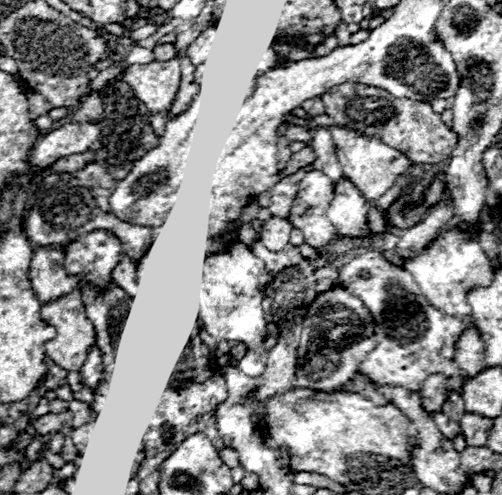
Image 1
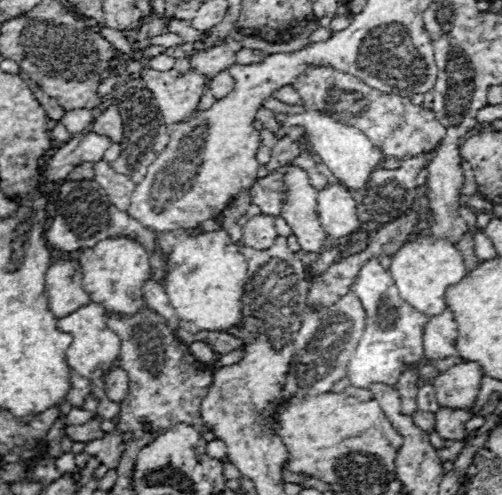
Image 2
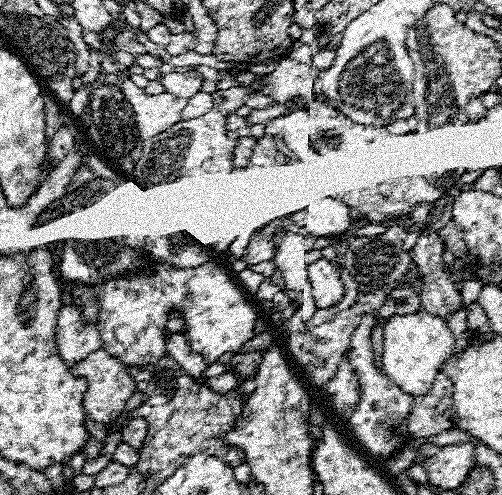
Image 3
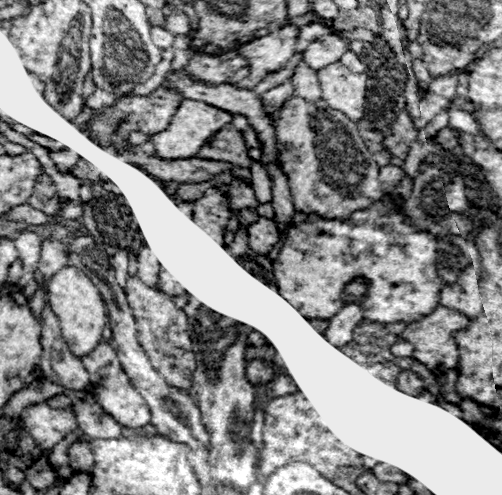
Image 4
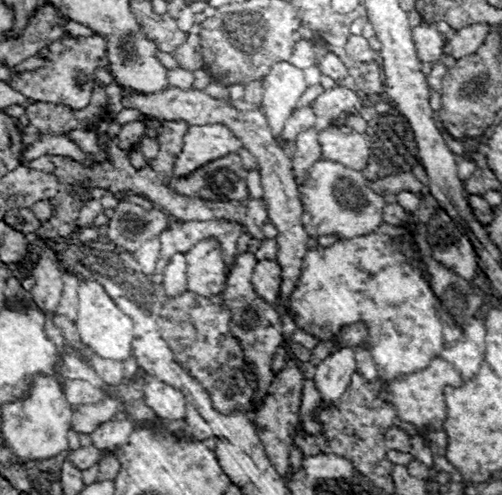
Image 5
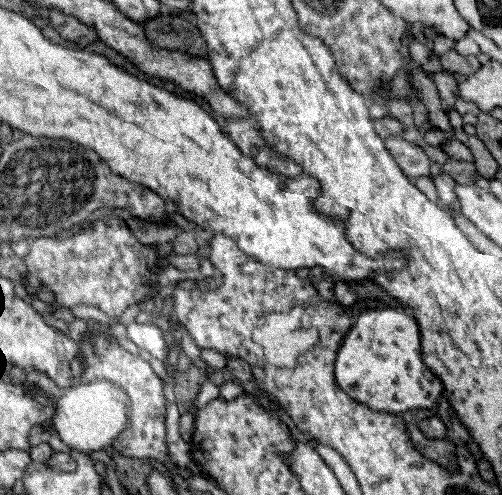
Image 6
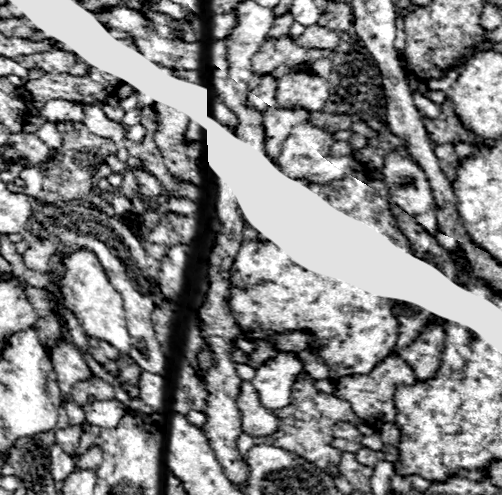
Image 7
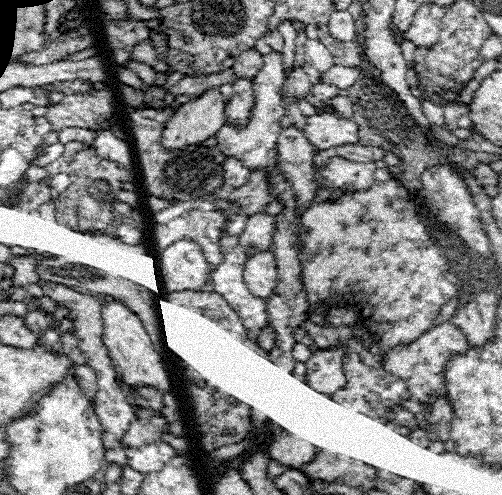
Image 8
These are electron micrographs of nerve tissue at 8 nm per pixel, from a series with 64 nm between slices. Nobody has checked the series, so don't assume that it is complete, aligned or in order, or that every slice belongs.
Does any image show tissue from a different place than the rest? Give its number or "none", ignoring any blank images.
6

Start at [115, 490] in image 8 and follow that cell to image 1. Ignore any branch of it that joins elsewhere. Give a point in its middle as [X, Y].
[448, 429]

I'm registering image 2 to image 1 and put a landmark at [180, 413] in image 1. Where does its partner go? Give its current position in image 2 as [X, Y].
[159, 406]

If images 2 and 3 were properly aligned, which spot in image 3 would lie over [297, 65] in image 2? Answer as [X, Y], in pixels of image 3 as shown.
[276, 77]

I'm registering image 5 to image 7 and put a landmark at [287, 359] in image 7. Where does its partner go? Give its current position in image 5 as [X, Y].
[342, 358]

